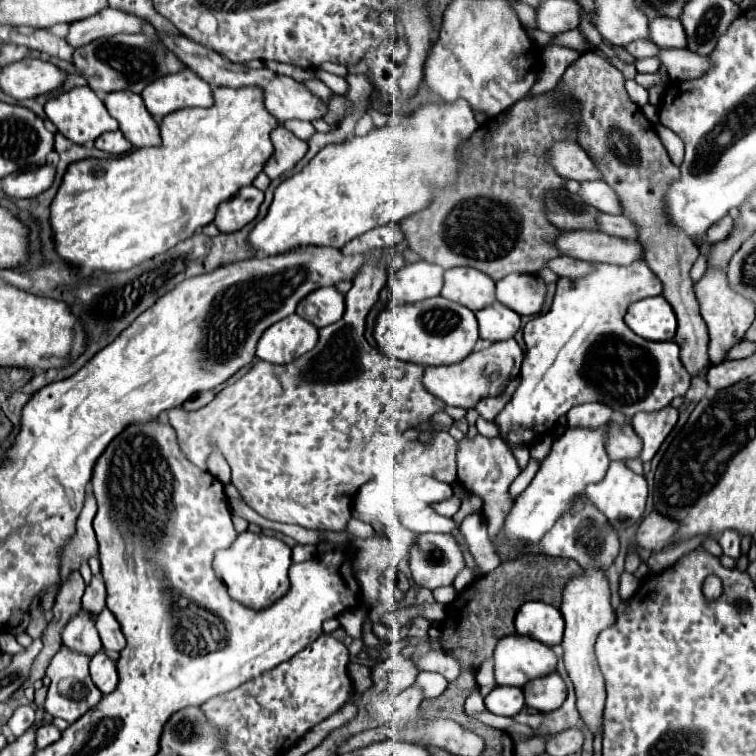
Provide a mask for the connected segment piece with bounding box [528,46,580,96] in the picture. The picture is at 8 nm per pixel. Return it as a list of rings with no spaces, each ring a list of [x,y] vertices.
[[[546,48],[546,52],[544,52],[544,56],[542,56],[542,70],[540,70],[540,76],[538,76],[538,82],[530,88],[530,92],[528,92],[528,96],[532,96],[532,94],[540,94],[540,92],[548,92],[548,90],[552,90],[556,84],[558,84],[558,80],[562,78],[562,74],[564,74],[564,70],[572,64],[572,62],[576,62],[580,58],[580,54],[576,50],[570,50],[570,48]]]

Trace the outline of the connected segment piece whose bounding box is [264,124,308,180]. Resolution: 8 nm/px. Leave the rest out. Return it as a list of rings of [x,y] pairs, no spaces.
[[[278,124],[274,132],[270,134],[274,144],[274,154],[264,164],[264,174],[268,178],[278,178],[280,174],[292,170],[298,160],[304,158],[308,144],[300,138],[296,138],[284,124]]]

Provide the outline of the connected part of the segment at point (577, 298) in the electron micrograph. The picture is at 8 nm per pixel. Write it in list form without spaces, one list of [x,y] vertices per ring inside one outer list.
[[[642,258],[630,266],[594,264],[590,274],[576,280],[560,278],[550,310],[524,326],[526,354],[520,384],[494,420],[500,438],[510,448],[526,446],[572,406],[584,402],[604,402],[632,418],[636,412],[662,410],[676,396],[684,396],[690,374],[680,362],[678,344],[640,338],[624,324],[626,306],[660,294],[662,282]]]

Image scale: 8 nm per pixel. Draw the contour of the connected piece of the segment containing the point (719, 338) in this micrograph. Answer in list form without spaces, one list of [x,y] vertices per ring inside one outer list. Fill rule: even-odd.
[[[708,268],[704,276],[694,284],[696,300],[700,302],[700,316],[704,318],[710,334],[710,344],[708,344],[708,354],[712,364],[718,364],[724,360],[724,354],[728,348],[742,338],[742,334],[750,328],[754,320],[754,302],[748,302],[742,294],[736,294],[732,286],[728,286],[728,274],[720,268]]]

